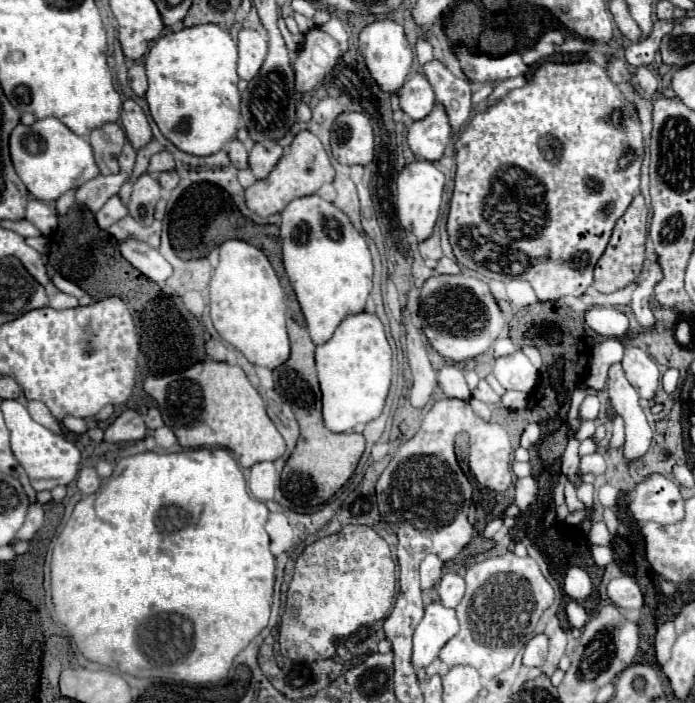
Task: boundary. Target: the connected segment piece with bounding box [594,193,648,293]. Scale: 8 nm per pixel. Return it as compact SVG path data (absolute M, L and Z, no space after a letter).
M638 193L630 207L626 209L626 213L616 221L612 237L608 241L606 251L602 253L602 257L596 263L594 269L594 287L602 293L612 293L618 289L628 287L630 283L636 281L636 277L642 271L642 263L644 263L644 243L646 243L646 215L648 209L644 205L644 197L642 193Z

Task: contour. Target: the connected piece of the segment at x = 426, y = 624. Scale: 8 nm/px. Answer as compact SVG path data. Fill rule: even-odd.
M440 601L426 607L424 619L414 631L412 665L416 669L428 667L440 653L440 649L458 633L458 619L454 609L446 609Z

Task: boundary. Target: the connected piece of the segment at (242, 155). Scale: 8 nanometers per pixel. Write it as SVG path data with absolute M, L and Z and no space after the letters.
M238 139L230 141L228 155L230 155L230 161L234 163L236 169L246 169L248 167L248 151L246 151L246 147Z

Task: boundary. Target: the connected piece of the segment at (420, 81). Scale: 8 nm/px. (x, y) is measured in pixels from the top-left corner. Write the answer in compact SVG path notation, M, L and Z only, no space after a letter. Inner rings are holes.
M420 73L408 77L408 81L398 91L398 97L400 97L400 109L412 121L420 121L420 119L428 117L436 105L434 89L428 83L428 79Z

